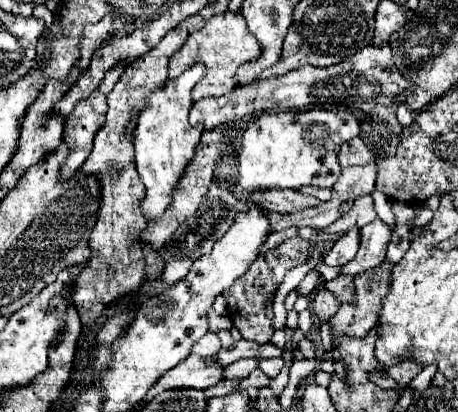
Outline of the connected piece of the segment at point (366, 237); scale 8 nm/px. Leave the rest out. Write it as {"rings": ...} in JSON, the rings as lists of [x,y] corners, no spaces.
{"rings":[[[381,219],[371,221],[361,229],[361,247],[357,255],[343,265],[343,275],[357,275],[363,273],[375,265],[379,265],[385,259],[387,245],[391,241],[391,229]]]}

